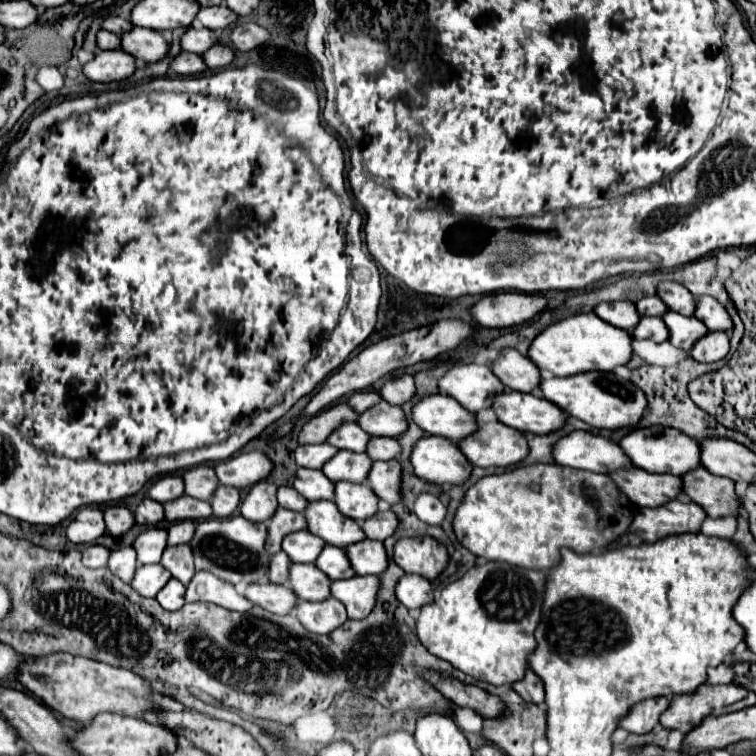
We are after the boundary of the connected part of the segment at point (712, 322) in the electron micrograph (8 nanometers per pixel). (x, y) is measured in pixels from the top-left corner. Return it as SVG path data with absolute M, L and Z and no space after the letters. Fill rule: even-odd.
M714 297L698 299L694 315L708 327L708 331L724 331L724 333L728 333L728 331L734 329L734 323L732 323L728 311Z

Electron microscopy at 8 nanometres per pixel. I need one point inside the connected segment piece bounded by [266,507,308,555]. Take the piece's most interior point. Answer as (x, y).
(284, 521)

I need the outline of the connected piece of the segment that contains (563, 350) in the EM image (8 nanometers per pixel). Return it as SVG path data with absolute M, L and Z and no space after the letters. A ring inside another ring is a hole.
M596 313L572 315L546 327L532 341L528 357L544 373L552 373L554 377L568 377L586 371L614 371L632 359L632 335L630 331L604 323Z

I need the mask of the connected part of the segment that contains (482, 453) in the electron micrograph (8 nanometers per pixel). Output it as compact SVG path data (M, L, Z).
M498 421L480 423L478 433L464 437L458 445L466 459L478 467L510 467L530 451L524 433Z

